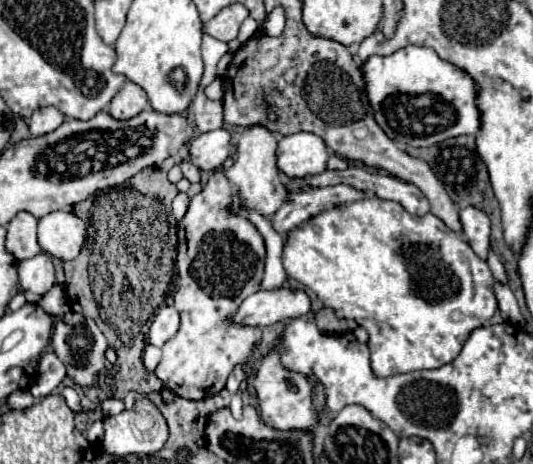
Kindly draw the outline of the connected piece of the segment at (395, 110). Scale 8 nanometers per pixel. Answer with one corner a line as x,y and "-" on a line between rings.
410,45
406,49
400,49
398,53
392,53
390,57
374,55
362,65
362,71
366,77
366,91
374,109
374,117
384,129
384,133
396,143
406,143
412,147
430,147
450,137
476,135
482,127
480,111
476,107
476,81
454,63
440,59
434,49

